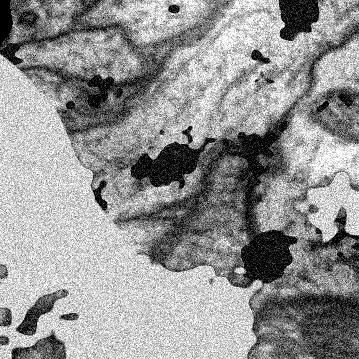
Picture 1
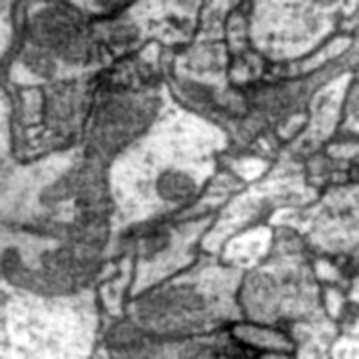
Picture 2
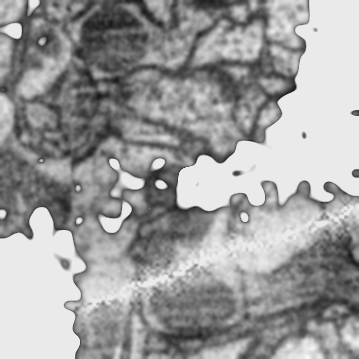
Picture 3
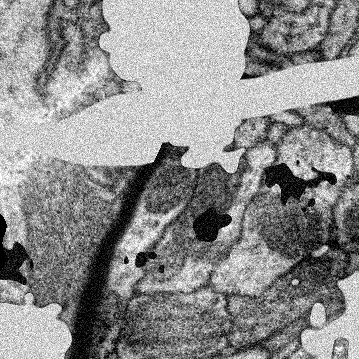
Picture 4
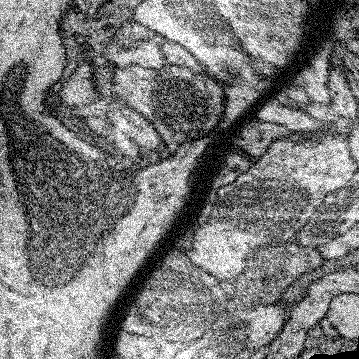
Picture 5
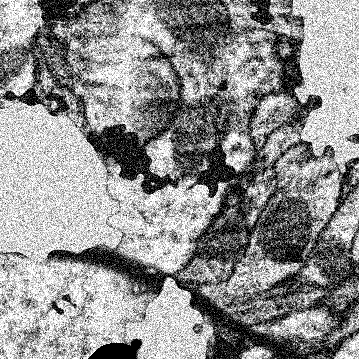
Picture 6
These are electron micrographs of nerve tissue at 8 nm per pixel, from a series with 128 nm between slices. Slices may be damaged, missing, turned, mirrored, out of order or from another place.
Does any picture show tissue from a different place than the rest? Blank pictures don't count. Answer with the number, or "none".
1

